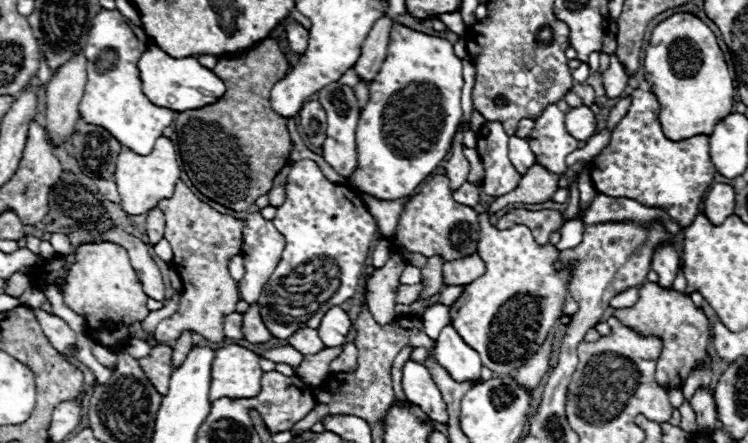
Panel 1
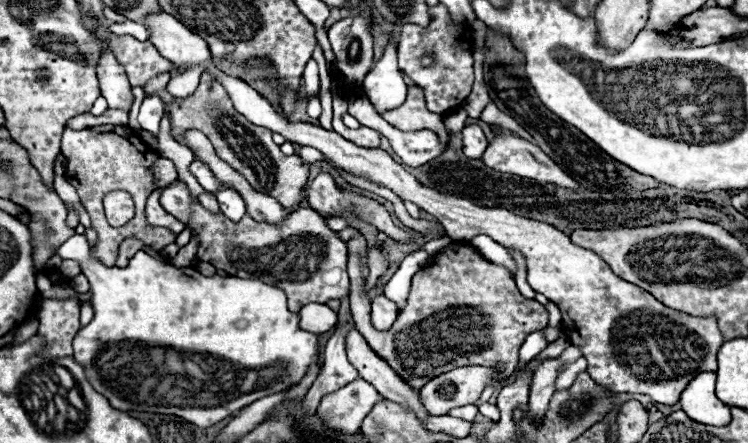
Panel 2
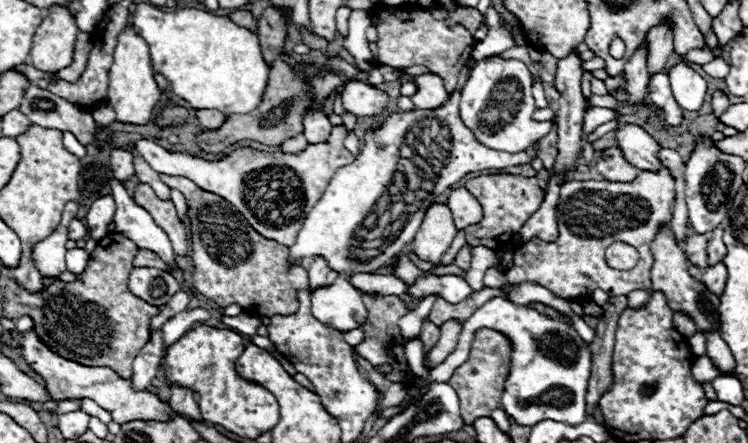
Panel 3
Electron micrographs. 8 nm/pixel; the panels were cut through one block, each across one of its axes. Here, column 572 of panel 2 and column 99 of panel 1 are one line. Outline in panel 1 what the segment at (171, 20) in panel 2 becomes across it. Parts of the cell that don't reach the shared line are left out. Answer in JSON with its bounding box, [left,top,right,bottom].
[62,242,150,348]

